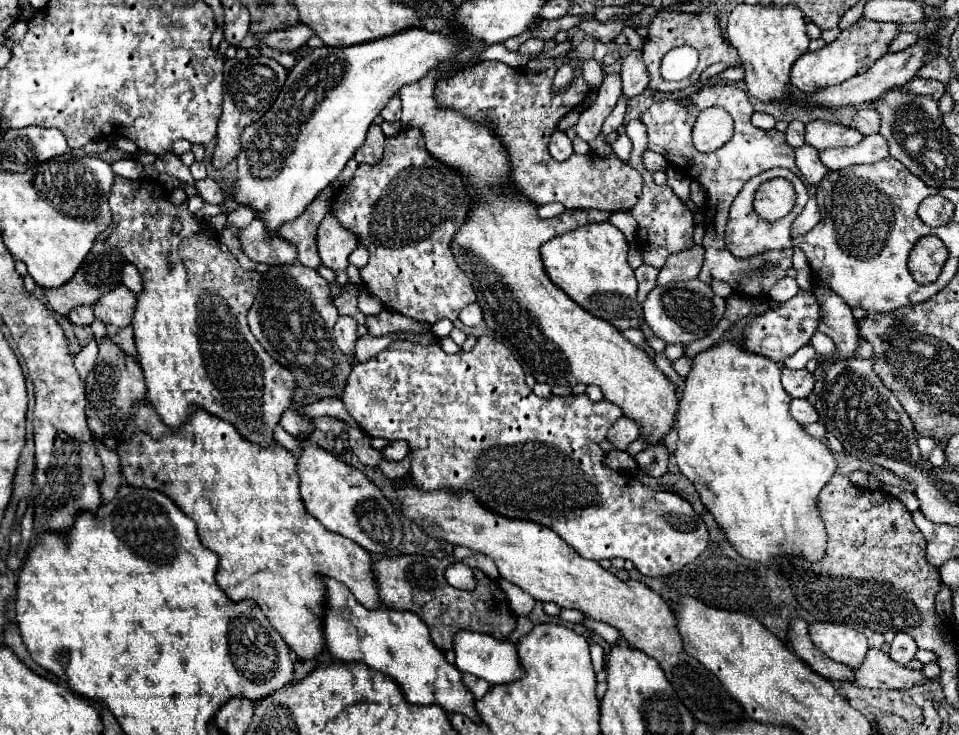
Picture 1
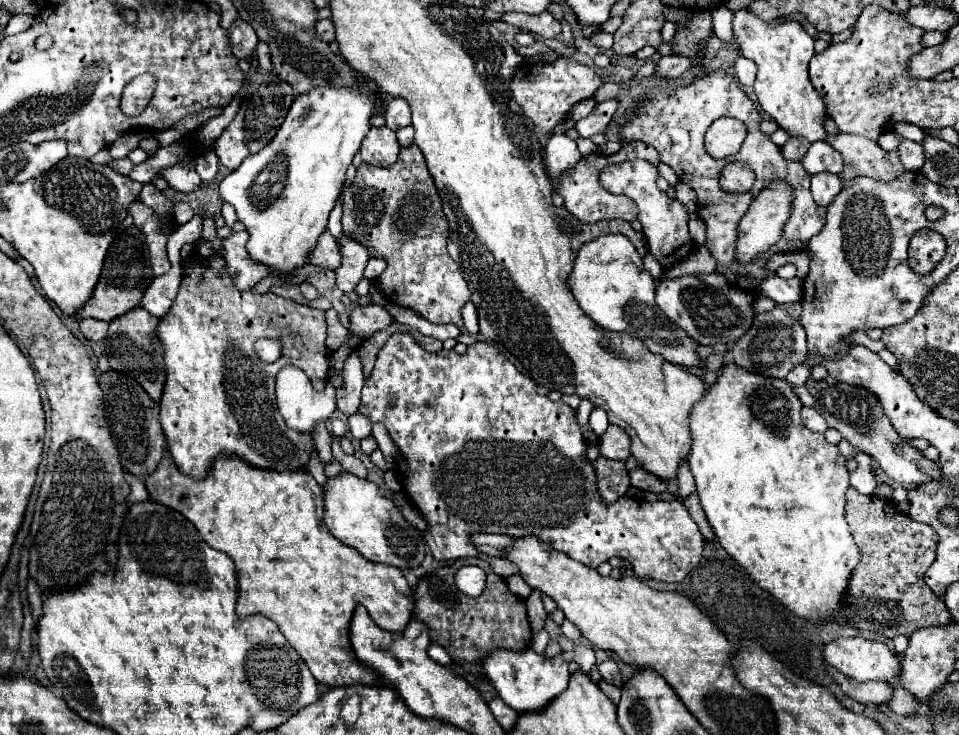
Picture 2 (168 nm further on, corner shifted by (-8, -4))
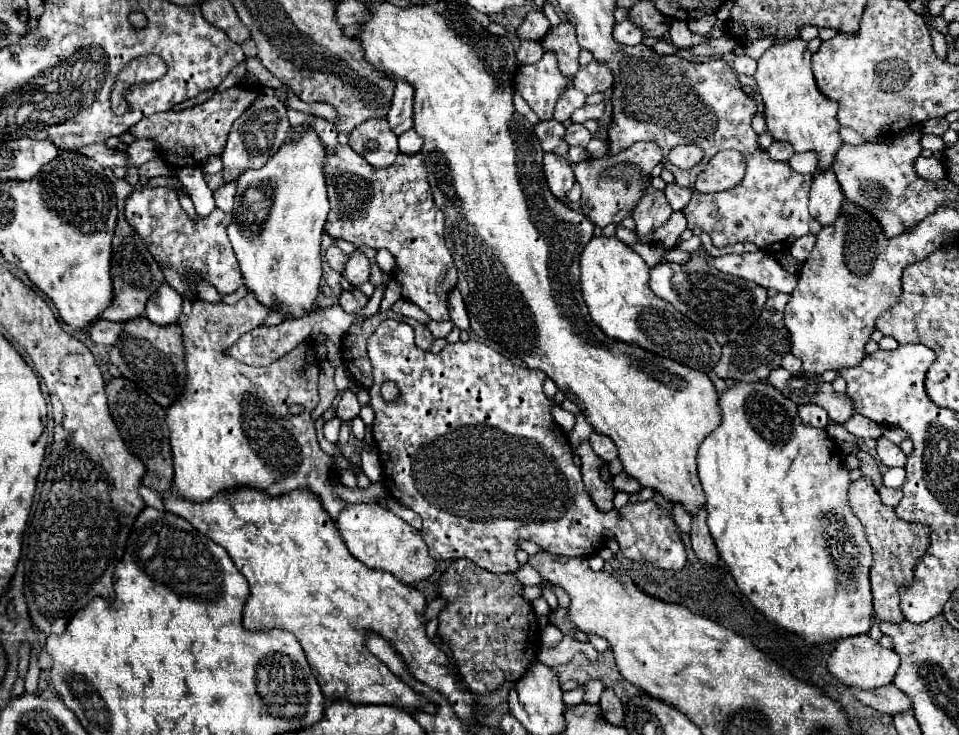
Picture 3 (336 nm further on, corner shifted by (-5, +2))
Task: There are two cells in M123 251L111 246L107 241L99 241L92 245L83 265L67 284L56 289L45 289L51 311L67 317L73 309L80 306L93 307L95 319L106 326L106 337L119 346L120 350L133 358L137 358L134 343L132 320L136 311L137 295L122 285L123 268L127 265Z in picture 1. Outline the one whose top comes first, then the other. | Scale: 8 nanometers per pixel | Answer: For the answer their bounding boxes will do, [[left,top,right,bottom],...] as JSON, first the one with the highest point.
[[45,241,128,317],[93,286,137,358]]

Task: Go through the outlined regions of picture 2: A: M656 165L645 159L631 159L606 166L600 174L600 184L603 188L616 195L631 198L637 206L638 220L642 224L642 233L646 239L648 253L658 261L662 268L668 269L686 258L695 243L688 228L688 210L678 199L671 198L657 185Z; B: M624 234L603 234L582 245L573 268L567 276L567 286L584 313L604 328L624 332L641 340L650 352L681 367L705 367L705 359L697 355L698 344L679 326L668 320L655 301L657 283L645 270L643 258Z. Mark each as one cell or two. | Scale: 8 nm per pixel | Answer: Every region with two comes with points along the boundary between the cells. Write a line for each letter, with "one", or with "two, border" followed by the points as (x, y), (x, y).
A: one
B: one

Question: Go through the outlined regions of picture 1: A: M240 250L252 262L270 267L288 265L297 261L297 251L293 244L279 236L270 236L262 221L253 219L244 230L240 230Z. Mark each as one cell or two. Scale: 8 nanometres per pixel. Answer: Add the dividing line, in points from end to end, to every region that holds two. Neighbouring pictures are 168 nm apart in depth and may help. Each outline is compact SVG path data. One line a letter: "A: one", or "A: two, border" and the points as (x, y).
A: one

